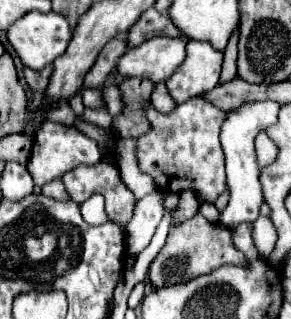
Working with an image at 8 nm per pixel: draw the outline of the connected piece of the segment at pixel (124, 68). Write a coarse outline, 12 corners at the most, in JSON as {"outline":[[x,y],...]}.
{"outline":[[152,37],[116,63],[122,77],[164,81],[188,37]]}

